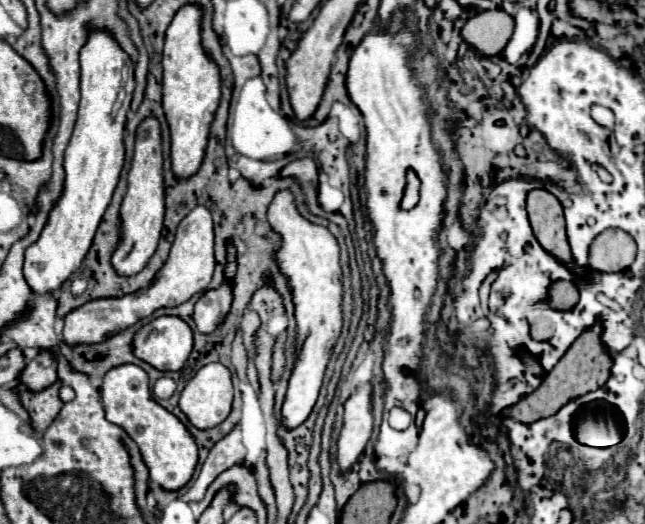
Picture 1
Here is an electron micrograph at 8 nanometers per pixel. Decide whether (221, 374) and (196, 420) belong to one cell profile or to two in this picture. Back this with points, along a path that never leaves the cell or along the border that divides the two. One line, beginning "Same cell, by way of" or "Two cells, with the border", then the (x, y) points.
Same cell, by way of (215, 398)

